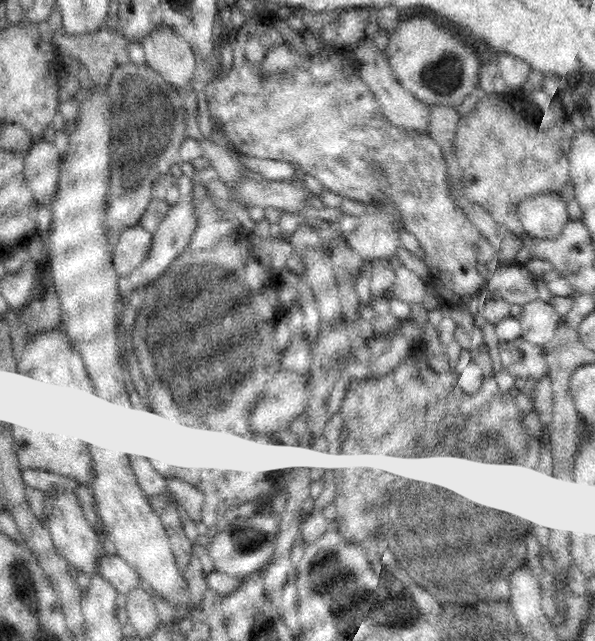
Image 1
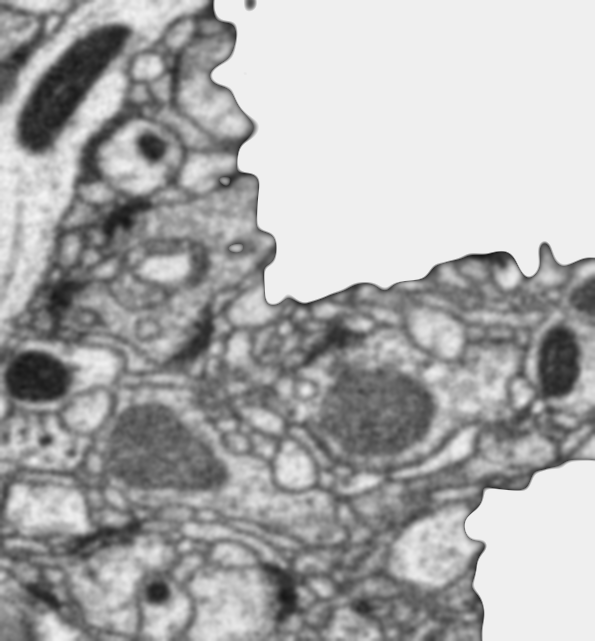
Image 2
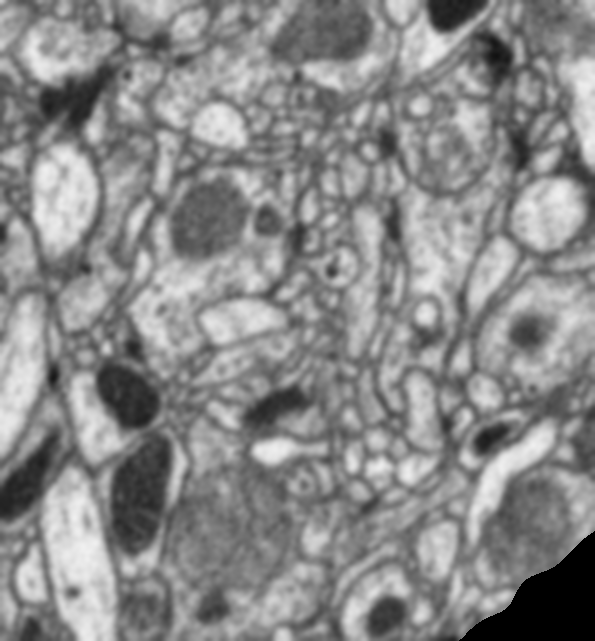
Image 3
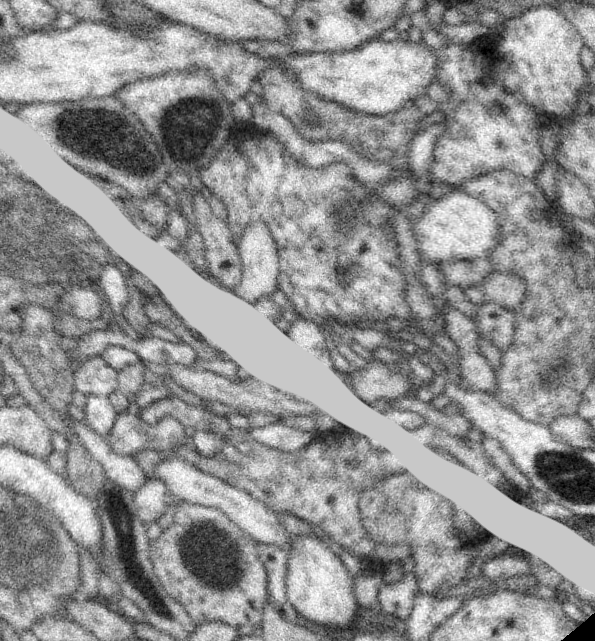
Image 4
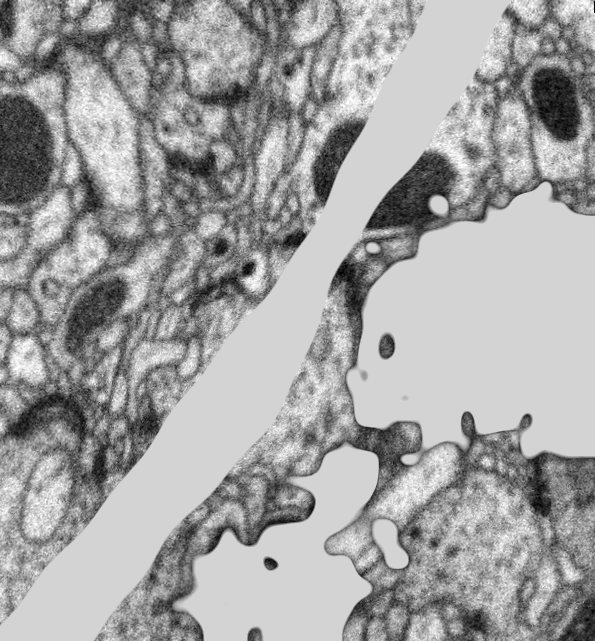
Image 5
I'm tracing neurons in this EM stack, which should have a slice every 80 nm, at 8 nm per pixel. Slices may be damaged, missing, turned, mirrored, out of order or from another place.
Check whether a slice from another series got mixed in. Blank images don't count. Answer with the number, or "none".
none

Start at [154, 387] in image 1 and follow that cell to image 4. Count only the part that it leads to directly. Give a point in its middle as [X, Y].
[352, 268]

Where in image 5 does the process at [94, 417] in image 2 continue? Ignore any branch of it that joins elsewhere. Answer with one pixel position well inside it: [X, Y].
[312, 18]

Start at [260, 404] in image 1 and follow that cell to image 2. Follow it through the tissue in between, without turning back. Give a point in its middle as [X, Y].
[437, 331]

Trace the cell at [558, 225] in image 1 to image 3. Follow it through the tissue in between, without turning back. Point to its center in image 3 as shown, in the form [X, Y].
[486, 396]

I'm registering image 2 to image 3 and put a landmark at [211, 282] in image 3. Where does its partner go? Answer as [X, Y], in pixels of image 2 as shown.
[420, 367]

